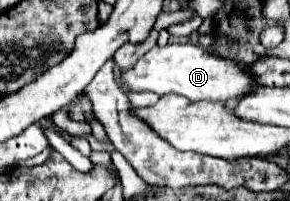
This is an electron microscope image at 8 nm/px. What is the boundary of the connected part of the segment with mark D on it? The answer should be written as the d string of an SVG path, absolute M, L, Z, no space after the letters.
M167 44L163 48L155 46L145 56L141 56L135 66L121 70L119 82L129 90L149 90L159 96L173 92L187 96L189 100L211 102L227 102L243 92L249 92L251 88L251 78L241 64L213 56L197 44Z

